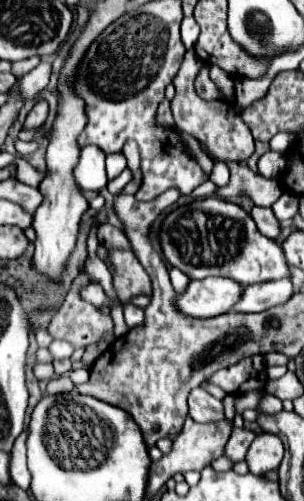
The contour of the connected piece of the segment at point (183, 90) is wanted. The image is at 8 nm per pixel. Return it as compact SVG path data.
M187 50L185 60L181 64L181 70L177 72L173 84L175 84L175 98L171 100L171 112L175 118L175 128L179 132L191 134L193 138L199 138L201 142L207 144L207 148L219 158L219 160L237 160L243 162L255 152L255 142L249 132L249 126L243 124L241 116L235 112L231 104L225 100L203 100L195 92L195 78L197 72L201 70L201 60L197 60L195 50Z

